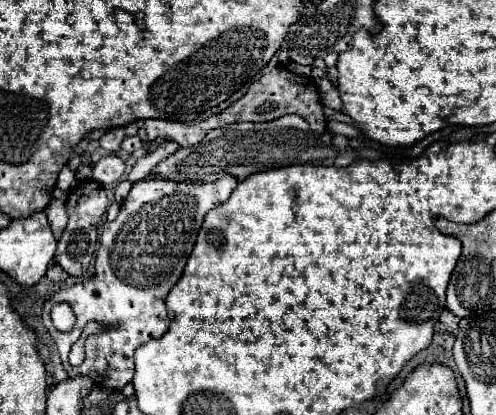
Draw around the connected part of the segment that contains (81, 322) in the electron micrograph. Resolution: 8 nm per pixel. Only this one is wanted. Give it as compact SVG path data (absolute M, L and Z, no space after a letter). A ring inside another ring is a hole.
M223 176L209 184L141 180L131 186L117 220L105 222L101 228L95 276L89 282L53 294L43 306L43 324L57 344L69 378L91 376L97 386L115 390L121 390L133 380L135 350L153 338L161 338L169 328L165 298L183 274L205 214L211 208L225 204L235 186L235 176ZM59 302L67 302L73 308L75 326L71 332L59 332L49 318L51 308ZM91 320L101 324L105 332L87 336L85 362L81 366L71 366L67 360L69 350ZM101 378L111 382L101 382Z

